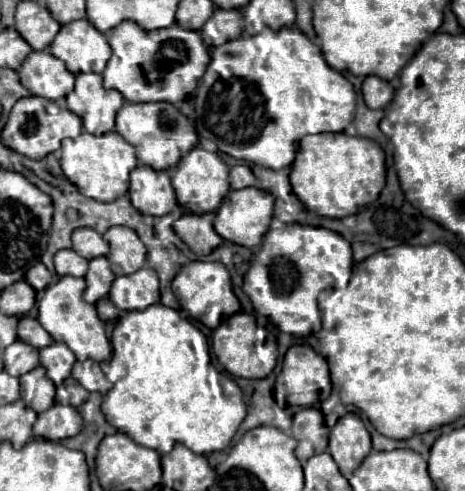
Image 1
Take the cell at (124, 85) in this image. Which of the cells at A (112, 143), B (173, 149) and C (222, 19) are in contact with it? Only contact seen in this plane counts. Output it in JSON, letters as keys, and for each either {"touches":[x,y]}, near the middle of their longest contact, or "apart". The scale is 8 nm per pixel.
{"A":"apart","B":{"touches":[153,102]},"C":{"touches":[203,39]}}

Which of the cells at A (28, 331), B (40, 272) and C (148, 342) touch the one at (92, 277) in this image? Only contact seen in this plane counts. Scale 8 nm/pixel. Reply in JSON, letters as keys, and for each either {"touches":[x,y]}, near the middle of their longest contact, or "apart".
{"A":"apart","B":"apart","C":"apart"}

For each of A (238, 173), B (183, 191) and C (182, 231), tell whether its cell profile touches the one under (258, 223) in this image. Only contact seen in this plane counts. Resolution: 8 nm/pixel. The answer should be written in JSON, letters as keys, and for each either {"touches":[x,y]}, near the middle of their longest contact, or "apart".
{"A":{"touches":[243,187]},"B":{"touches":[221,201]},"C":{"touches":[214,228]}}

